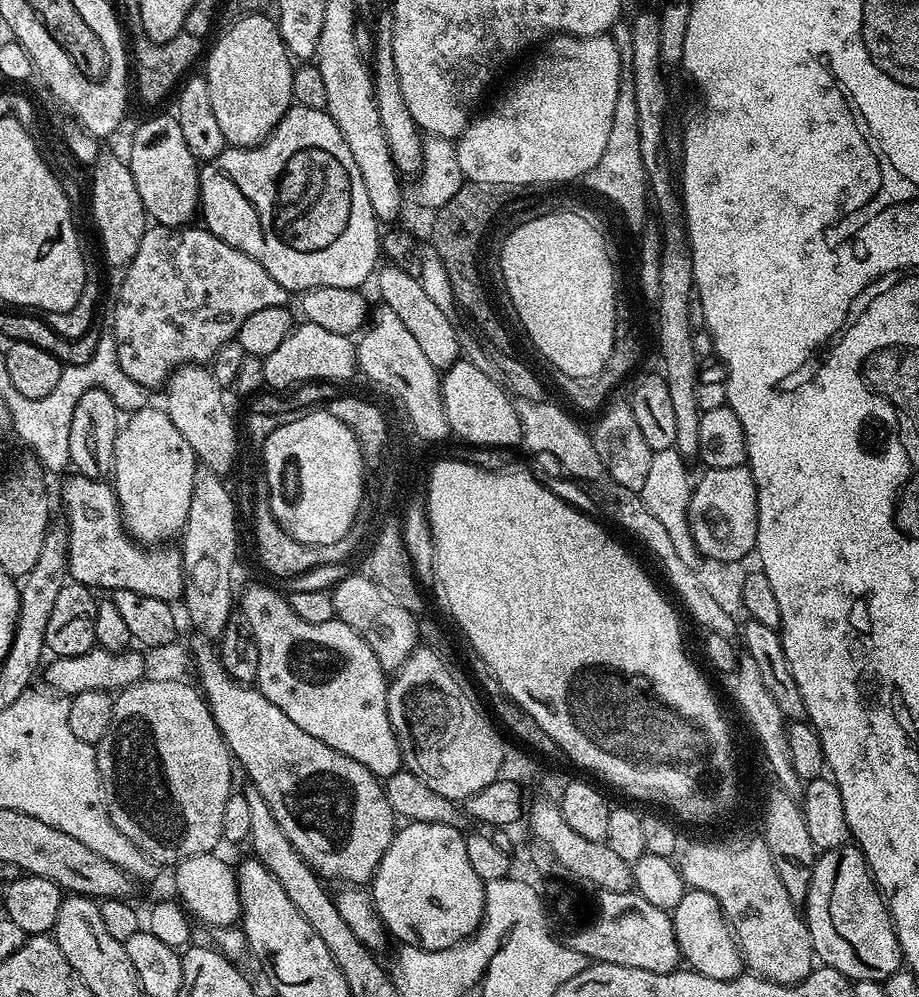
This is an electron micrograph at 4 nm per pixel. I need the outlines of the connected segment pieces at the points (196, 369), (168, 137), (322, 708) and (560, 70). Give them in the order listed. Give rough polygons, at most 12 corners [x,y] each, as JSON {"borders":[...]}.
{"borders":[[[204,366],[168,378],[170,422],[224,474],[236,424]],[[175,115],[136,128],[126,155],[159,227],[197,219],[200,168]],[[260,584],[238,604],[255,683],[290,722],[401,771],[374,650]],[[553,36],[455,141],[465,181],[560,186],[610,138],[622,53]]]}

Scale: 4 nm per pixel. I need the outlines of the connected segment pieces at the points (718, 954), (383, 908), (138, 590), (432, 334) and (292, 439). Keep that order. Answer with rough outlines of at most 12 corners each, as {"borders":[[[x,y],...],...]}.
{"borders":[[[688,888],[672,909],[683,963],[729,980],[746,965],[720,903]],[[408,822],[370,881],[400,944],[467,940],[485,881],[454,826]],[[63,477],[69,577],[179,601],[179,547],[124,527],[115,487]],[[385,263],[375,273],[394,310],[438,370],[461,359],[461,333],[419,279]],[[332,416],[280,426],[265,439],[269,485],[298,461],[298,503],[276,520],[325,546],[350,527],[358,450]]]}

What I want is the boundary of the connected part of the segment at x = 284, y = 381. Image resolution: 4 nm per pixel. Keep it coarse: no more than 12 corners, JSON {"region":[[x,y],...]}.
{"region":[[300,322],[263,357],[269,389],[357,375],[353,337]]}

